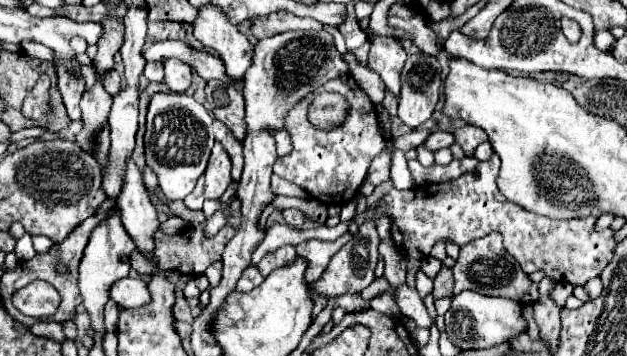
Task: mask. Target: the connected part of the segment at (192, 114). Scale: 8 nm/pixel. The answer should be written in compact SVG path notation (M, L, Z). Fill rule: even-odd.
M156 93L148 107L144 145L146 165L156 173L164 197L168 201L184 199L192 193L198 177L206 171L214 147L212 115L202 103L186 93Z

